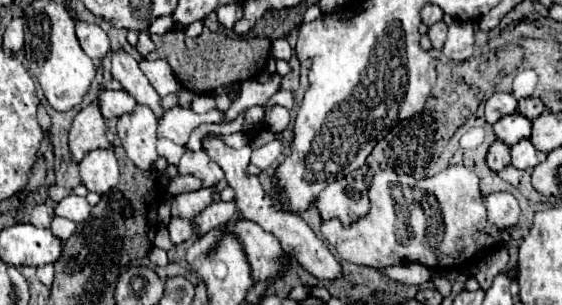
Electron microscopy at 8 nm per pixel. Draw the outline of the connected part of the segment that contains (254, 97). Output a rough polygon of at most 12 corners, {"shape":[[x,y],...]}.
{"shape":[[275,73],[269,83],[247,79],[241,95],[223,115],[231,123],[241,111],[263,105],[281,89],[281,77]]}

